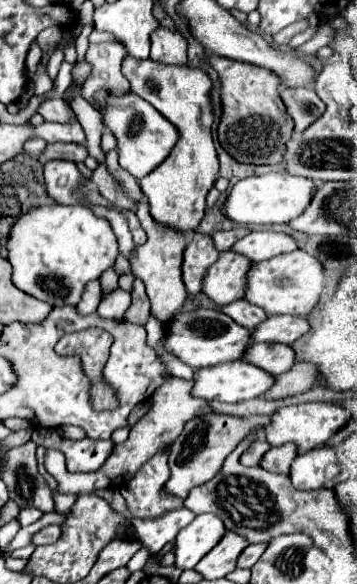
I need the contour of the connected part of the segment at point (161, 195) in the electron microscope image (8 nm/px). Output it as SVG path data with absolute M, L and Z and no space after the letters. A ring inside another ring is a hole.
M133 57L125 59L123 73L131 83L131 91L151 103L163 117L177 125L181 139L173 147L173 153L147 177L139 181L141 191L147 195L151 217L161 225L179 233L195 233L201 219L205 217L205 199L209 189L215 185L219 161L211 137L213 107L209 101L211 79L201 69L157 65L151 59L139 61Z

